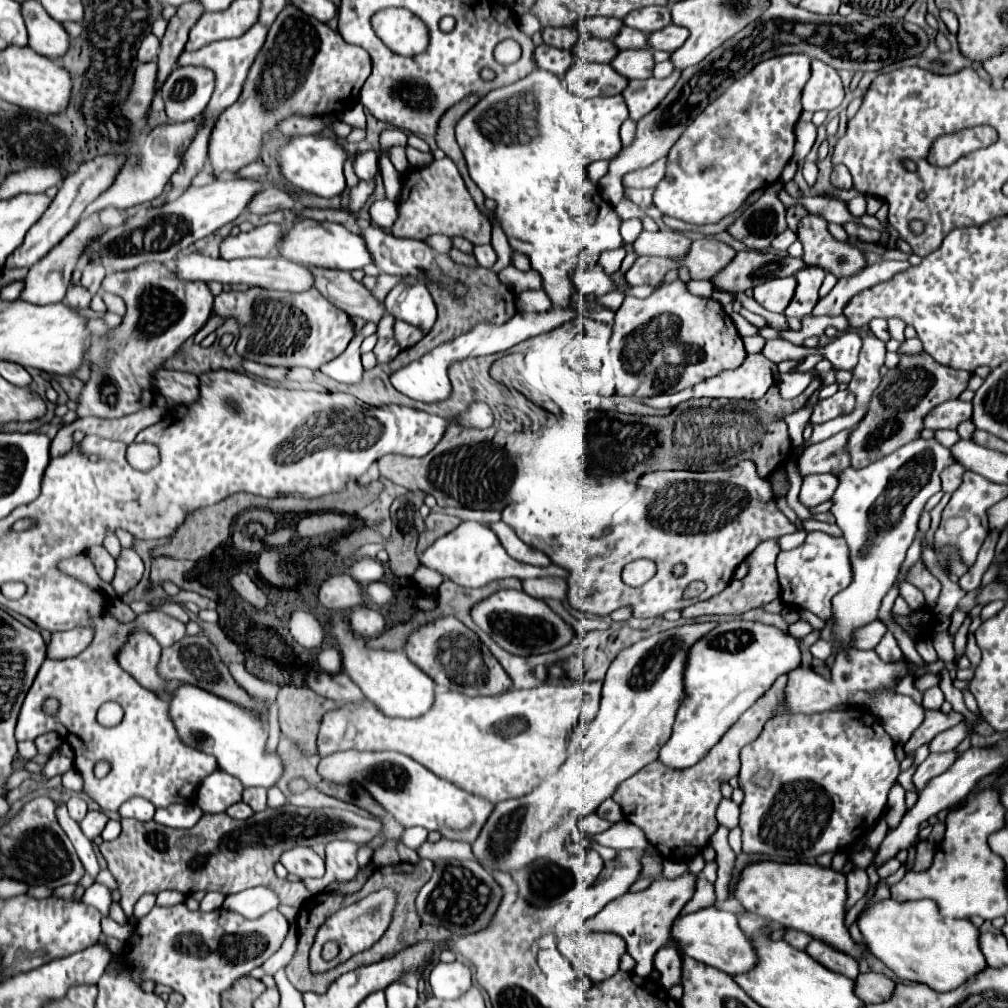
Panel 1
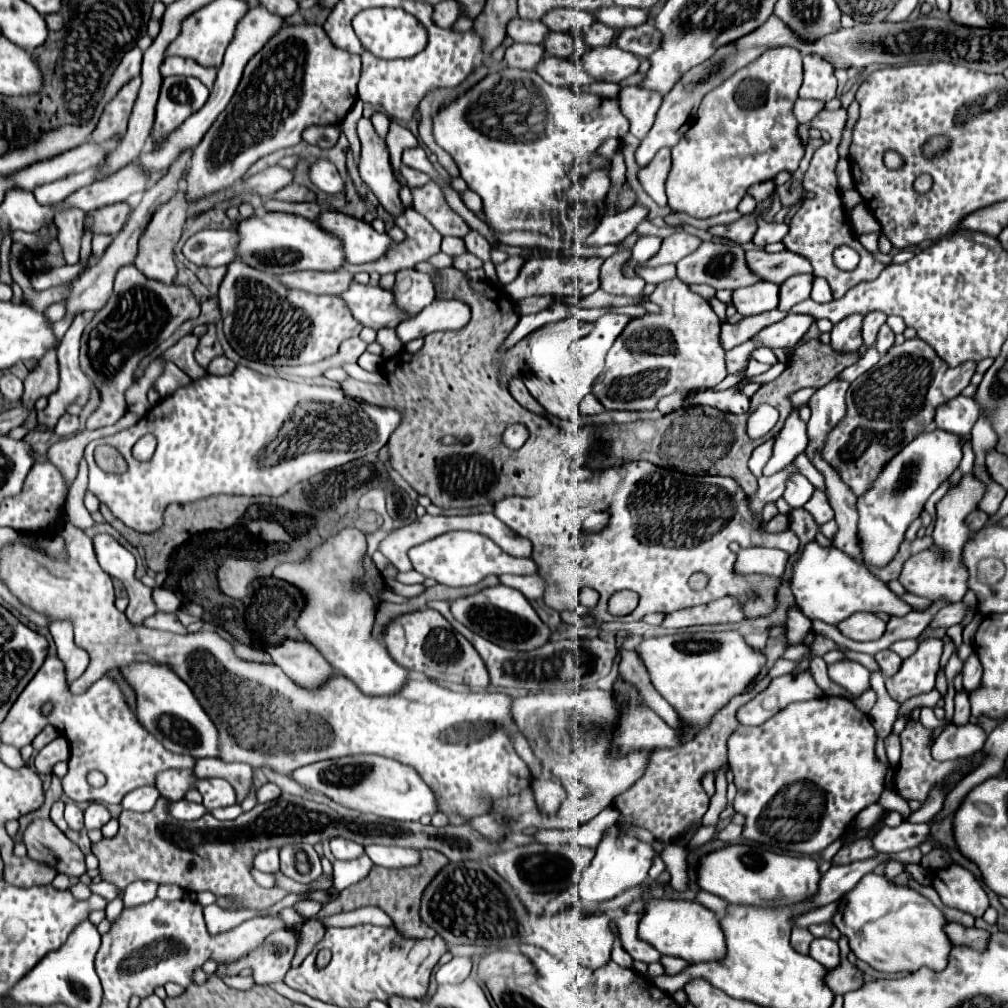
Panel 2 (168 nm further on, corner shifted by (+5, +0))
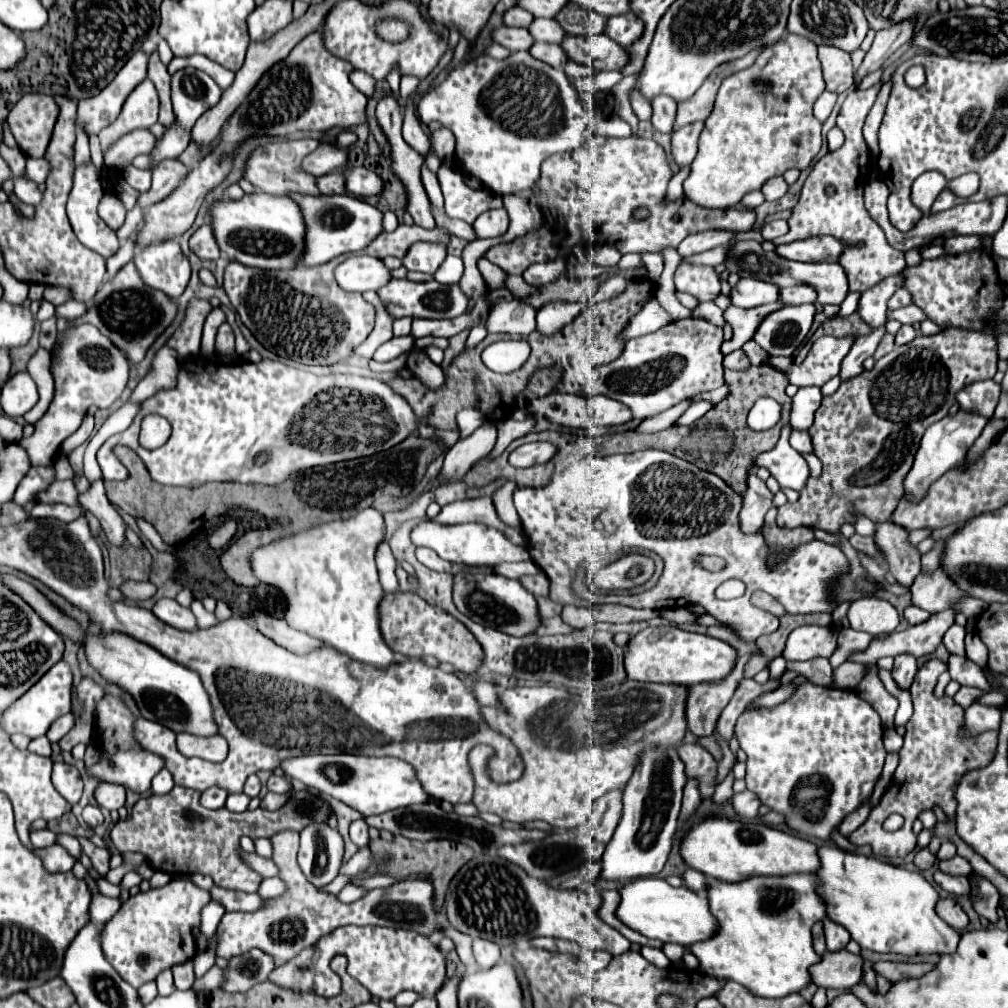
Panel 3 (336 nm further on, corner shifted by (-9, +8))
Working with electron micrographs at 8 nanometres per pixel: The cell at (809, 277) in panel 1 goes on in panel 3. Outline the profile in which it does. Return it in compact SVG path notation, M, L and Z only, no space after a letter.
M793 286L779 290L779 300L785 306L799 306L805 302L815 302L815 288L813 286Z

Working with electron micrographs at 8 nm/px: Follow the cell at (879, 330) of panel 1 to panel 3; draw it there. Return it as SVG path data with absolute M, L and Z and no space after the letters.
M901 326L901 330L897 332L897 338L895 338L895 344L897 344L897 346L909 344L915 336L917 336L917 332L915 332L913 326Z

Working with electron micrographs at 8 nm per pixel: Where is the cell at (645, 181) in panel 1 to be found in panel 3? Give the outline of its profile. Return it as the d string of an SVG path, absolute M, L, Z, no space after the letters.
M693 122L693 124L687 124L673 132L671 154L673 154L673 160L677 162L677 166L687 166L695 160L697 140L699 140L701 130L703 130L703 122Z

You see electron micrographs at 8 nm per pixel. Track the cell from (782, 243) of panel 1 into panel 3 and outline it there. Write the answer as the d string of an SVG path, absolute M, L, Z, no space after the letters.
M775 220L775 222L765 224L761 228L761 234L763 234L763 240L773 240L777 236L783 236L787 230L789 230L789 226L787 226L785 220Z

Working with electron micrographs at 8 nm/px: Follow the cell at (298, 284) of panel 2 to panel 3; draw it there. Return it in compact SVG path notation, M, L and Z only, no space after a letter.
M357 254L335 268L335 278L343 290L365 292L383 288L391 280L391 270L379 258Z

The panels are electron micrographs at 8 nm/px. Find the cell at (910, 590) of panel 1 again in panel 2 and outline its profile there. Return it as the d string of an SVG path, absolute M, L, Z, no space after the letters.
M811 540L803 546L799 558L793 562L791 566L791 592L795 594L795 602L799 604L799 608L803 610L803 614L807 618L819 618L827 624L839 624L841 620L849 618L855 612L885 612L885 614L895 614L895 616L905 616L907 612L911 612L913 608L903 602L883 580L879 580L867 566L855 562L855 558L851 558L849 554L843 554L841 550L833 548L833 546L821 546L819 542Z

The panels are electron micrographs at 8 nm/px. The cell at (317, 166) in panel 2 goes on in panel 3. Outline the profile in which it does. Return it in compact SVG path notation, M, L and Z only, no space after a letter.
M359 166L347 174L347 192L359 198L377 196L383 192L383 180L375 172Z

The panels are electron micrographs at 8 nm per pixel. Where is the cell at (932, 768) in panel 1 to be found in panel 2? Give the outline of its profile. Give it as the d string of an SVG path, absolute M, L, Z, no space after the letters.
M971 722L967 726L953 726L951 724L933 744L931 756L937 762L967 758L983 748L985 738L987 738L987 734Z

